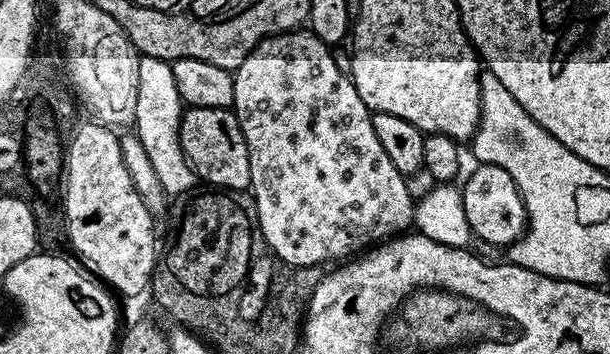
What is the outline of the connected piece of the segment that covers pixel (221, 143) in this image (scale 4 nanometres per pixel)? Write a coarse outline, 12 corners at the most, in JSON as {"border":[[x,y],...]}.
{"border":[[187,107],[180,147],[201,183],[251,187],[231,109]]}

